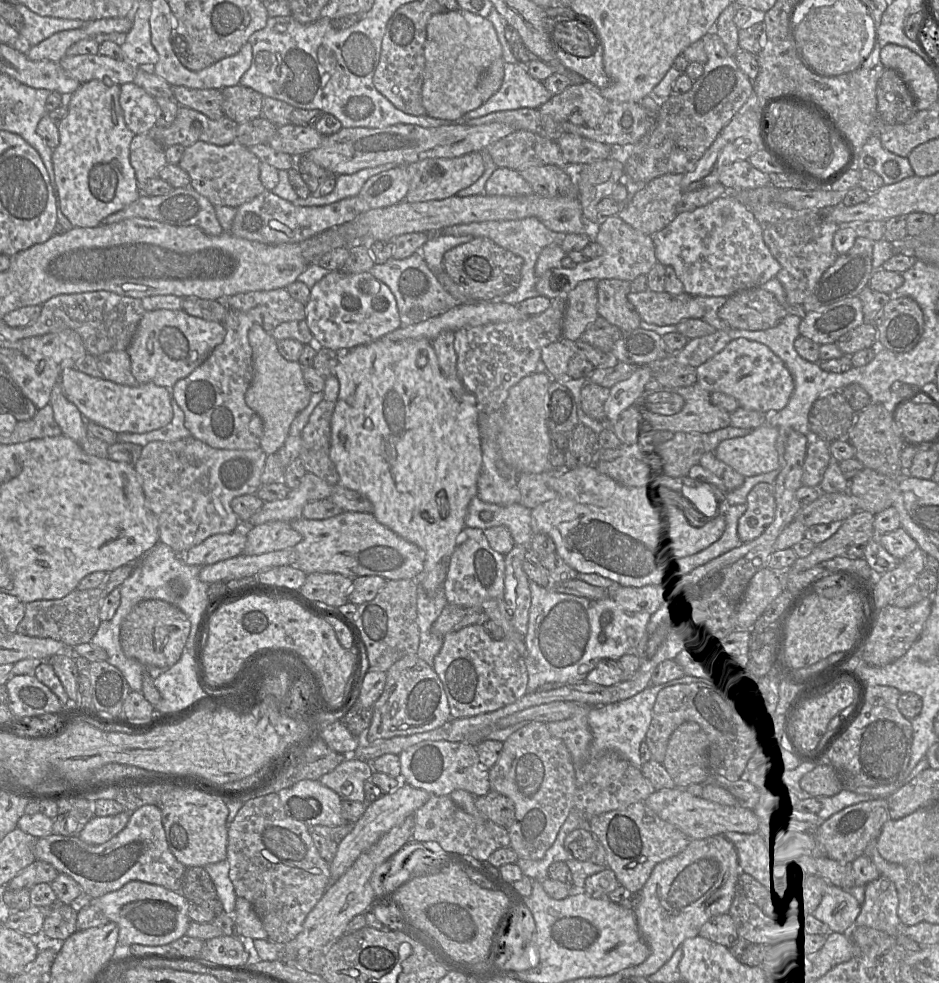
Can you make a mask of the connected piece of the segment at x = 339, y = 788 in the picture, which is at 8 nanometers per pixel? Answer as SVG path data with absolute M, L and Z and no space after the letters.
M346 759L319 781L336 792L342 800L365 802L364 783L371 779L373 773L370 763Z

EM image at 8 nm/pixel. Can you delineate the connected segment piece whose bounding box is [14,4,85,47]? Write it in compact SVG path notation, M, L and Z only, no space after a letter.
M21 4L14 7L23 18L23 26L18 32L31 47L36 46L57 32L77 29L85 24L82 20L40 16Z

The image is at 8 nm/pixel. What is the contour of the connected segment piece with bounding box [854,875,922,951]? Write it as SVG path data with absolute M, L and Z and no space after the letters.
M880 875L865 885L865 900L854 926L871 927L893 936L898 946L907 951L918 951L922 946L903 934L903 923L898 914L898 892L895 884Z

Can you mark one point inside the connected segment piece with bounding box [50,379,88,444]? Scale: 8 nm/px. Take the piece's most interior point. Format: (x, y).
(72, 423)

